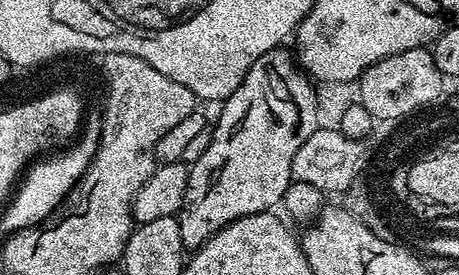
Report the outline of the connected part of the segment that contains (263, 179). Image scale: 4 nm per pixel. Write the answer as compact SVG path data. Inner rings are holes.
M288 48L271 50L254 60L242 84L238 84L236 91L224 99L219 107L220 115L216 118L216 126L211 127L212 135L206 152L191 163L186 196L178 215L185 251L194 252L222 228L242 216L254 216L279 207L283 203L284 193L293 183L290 164L294 162L294 152L298 152L298 148L302 148L302 144L306 144L306 140L310 140L318 128L318 90L313 79L298 65L293 51L284 49Z

